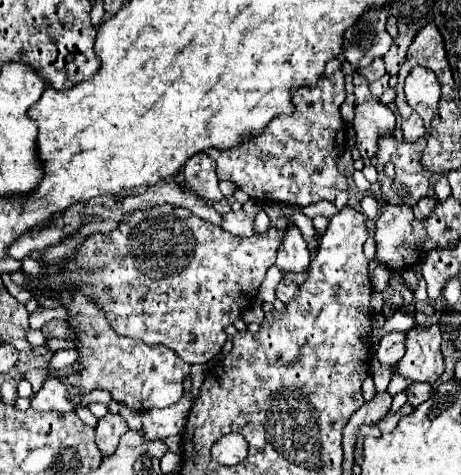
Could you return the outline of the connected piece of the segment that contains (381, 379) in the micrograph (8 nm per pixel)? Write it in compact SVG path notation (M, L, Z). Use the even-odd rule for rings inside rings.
M374 359L371 363L371 377L375 380L377 392L385 392L385 390L387 390L387 384L389 384L393 372L395 372L393 368L381 368L378 360Z

